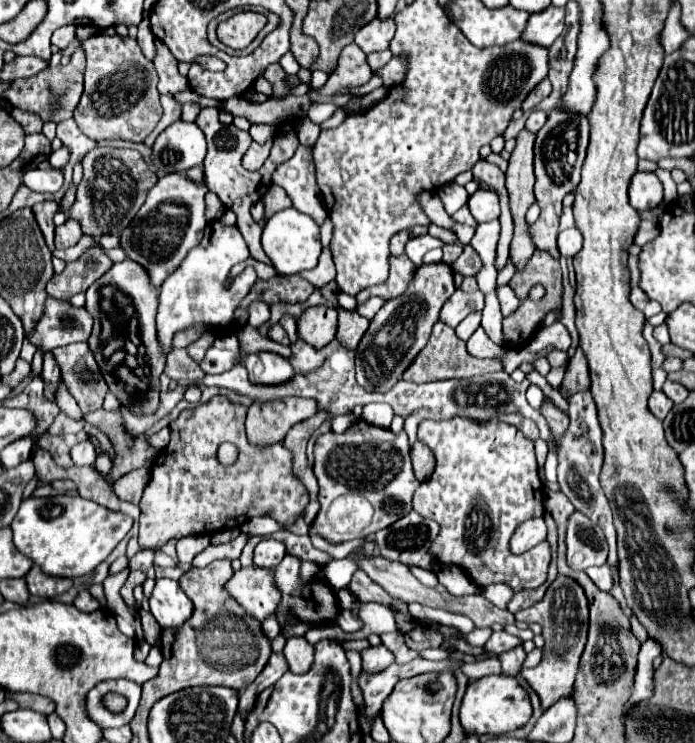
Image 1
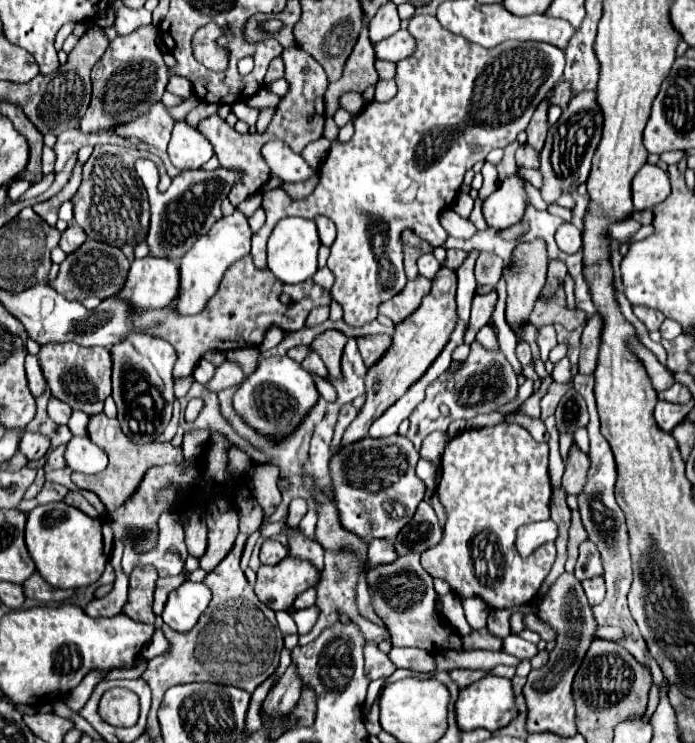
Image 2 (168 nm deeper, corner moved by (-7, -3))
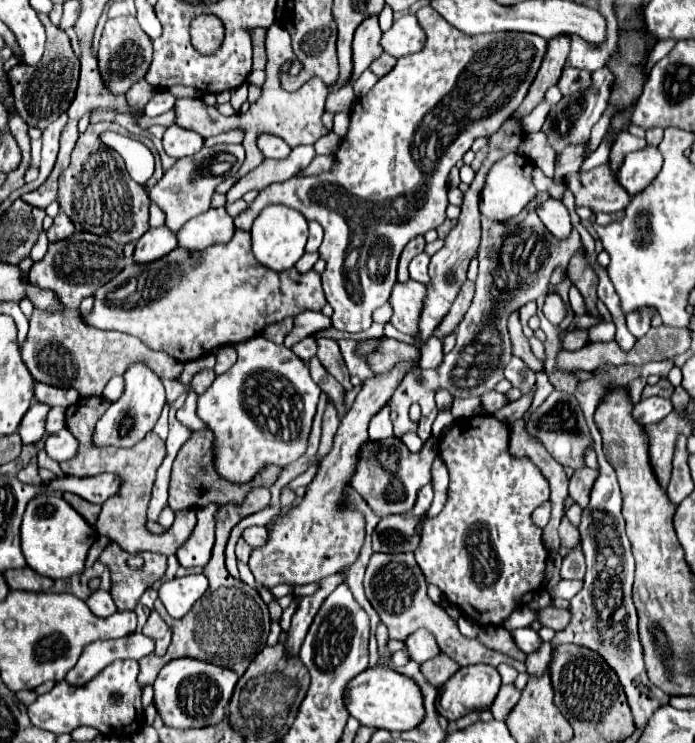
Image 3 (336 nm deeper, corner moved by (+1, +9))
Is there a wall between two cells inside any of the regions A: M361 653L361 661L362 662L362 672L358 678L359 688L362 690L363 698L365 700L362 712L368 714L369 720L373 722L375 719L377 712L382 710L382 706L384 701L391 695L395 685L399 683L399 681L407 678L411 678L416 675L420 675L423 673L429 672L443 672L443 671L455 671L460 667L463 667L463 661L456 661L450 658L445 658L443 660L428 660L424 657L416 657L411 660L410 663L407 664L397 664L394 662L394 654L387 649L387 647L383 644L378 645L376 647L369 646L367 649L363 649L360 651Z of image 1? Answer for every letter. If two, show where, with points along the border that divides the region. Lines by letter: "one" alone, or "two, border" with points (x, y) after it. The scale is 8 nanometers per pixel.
A: two, border (394, 662), (377, 673), (369, 674), (362, 672)

